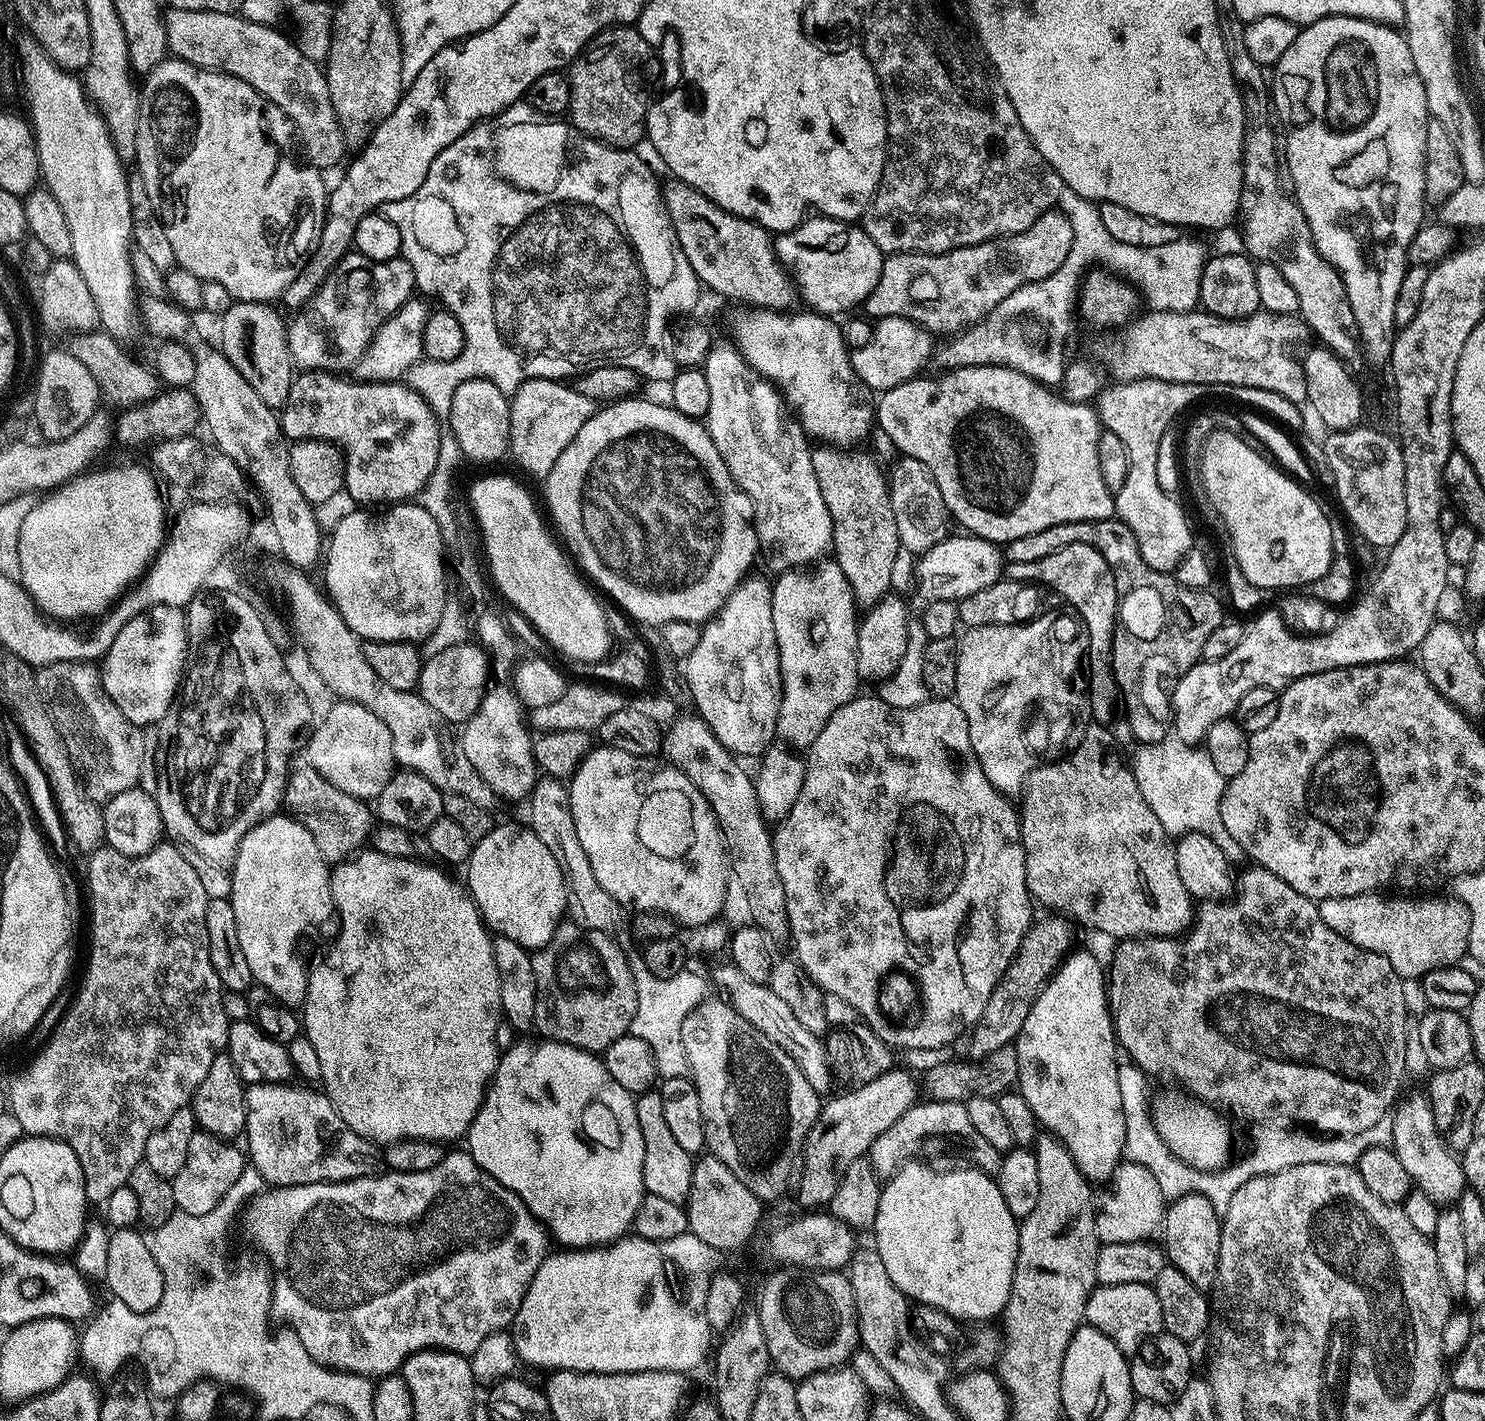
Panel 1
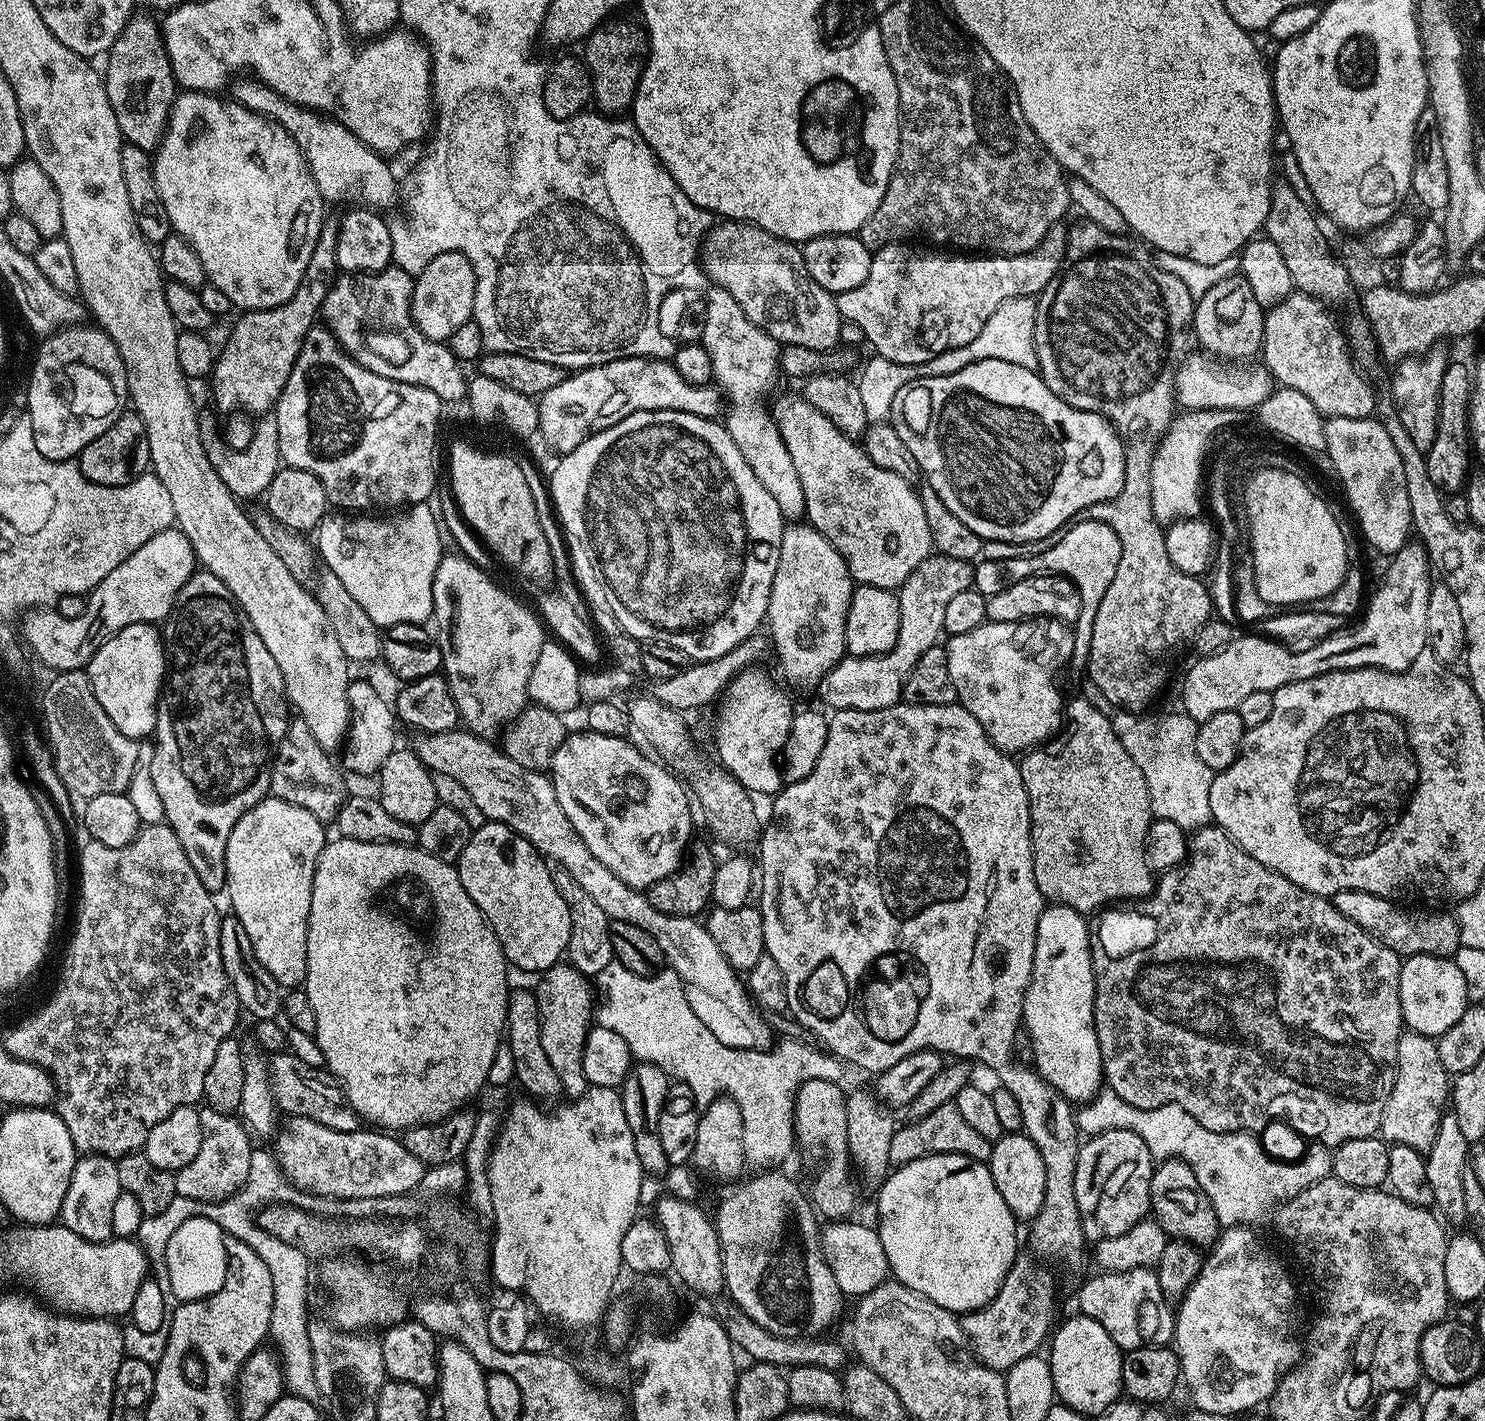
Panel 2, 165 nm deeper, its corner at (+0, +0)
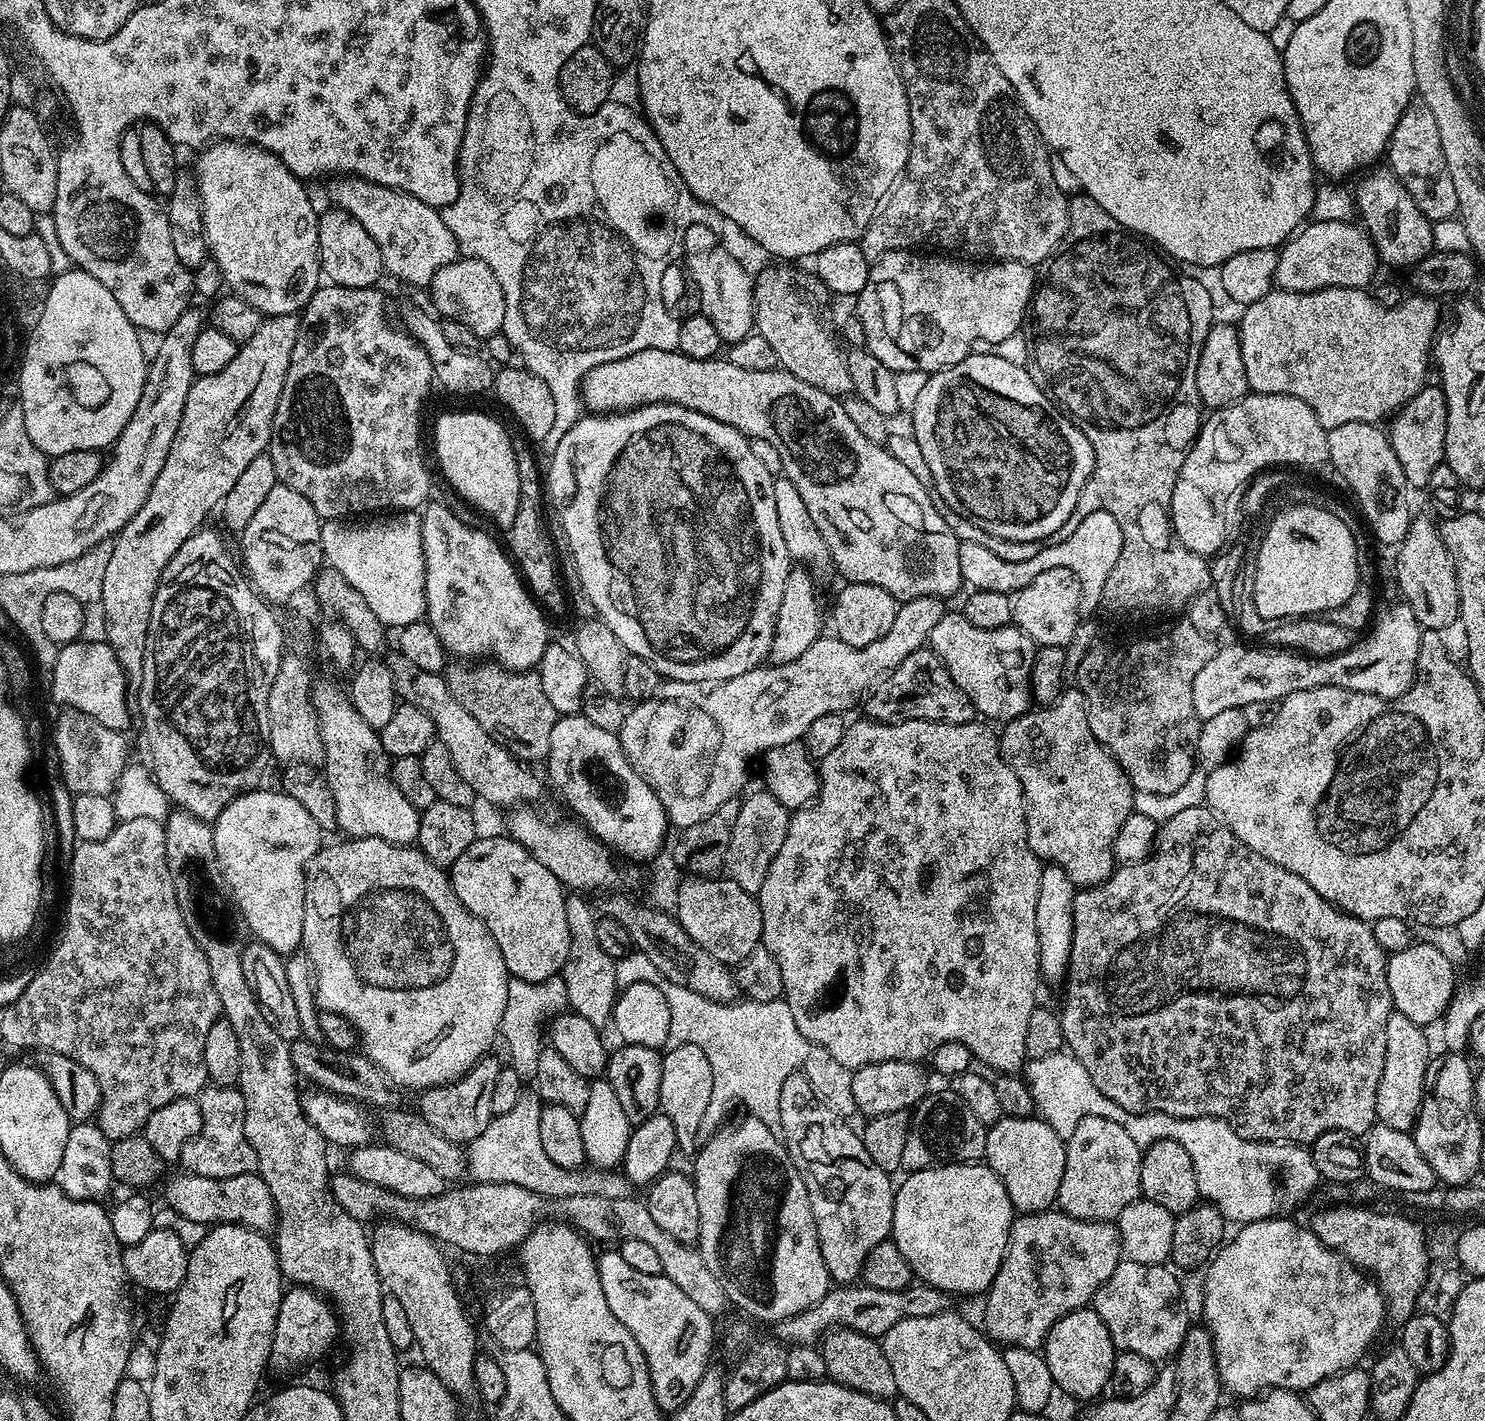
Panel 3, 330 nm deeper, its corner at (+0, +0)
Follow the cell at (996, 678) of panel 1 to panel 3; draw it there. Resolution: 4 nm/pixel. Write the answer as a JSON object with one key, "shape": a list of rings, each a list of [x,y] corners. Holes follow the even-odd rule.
{"shape":[[[948,610],[934,630],[930,630],[927,647],[946,666],[950,678],[962,686],[966,698],[970,698],[981,717],[1007,722],[1029,711],[1033,703],[1029,679],[1038,648],[1021,628],[978,630],[959,611]]]}

